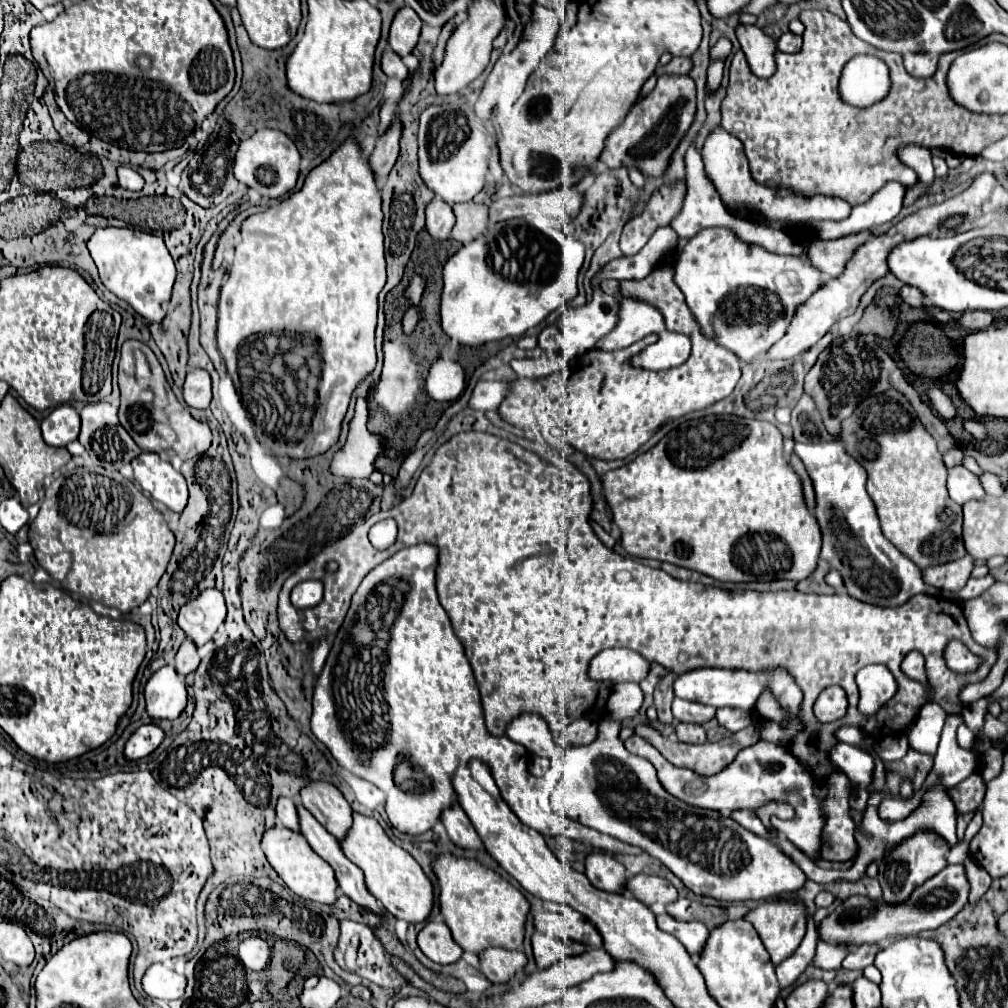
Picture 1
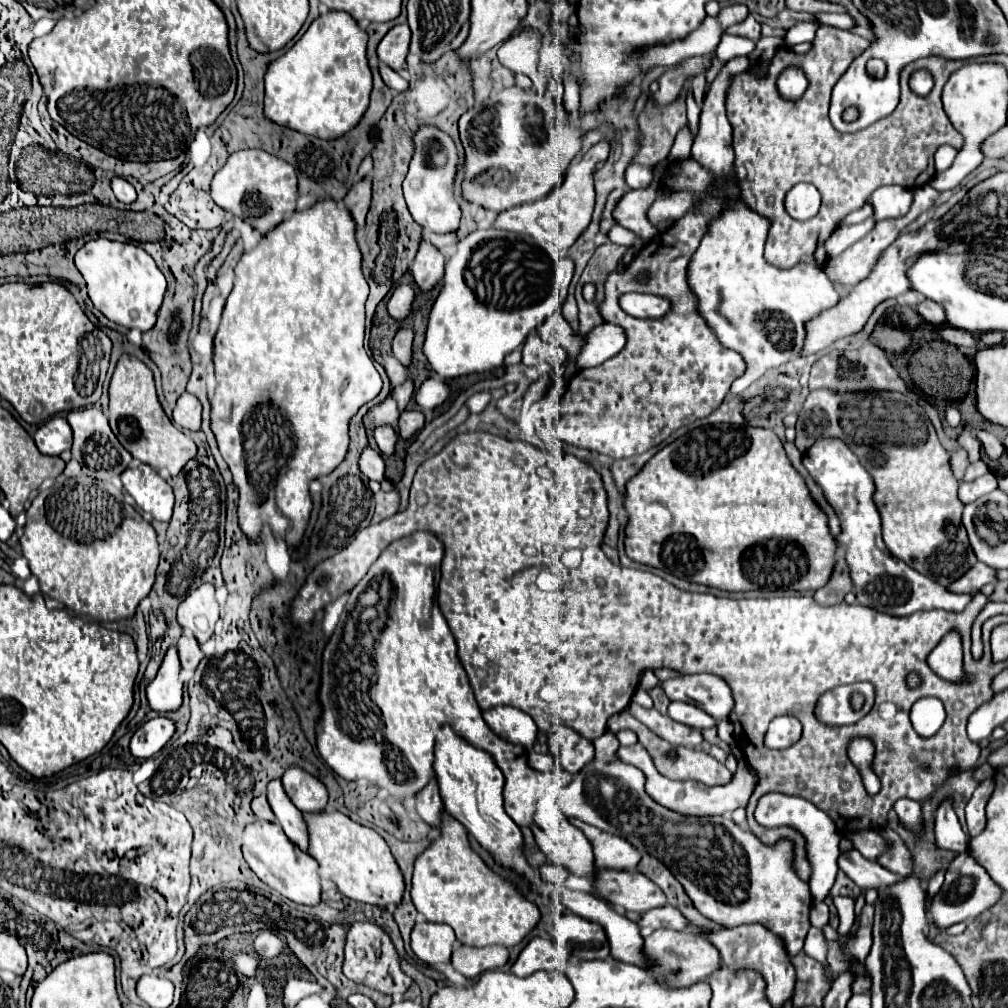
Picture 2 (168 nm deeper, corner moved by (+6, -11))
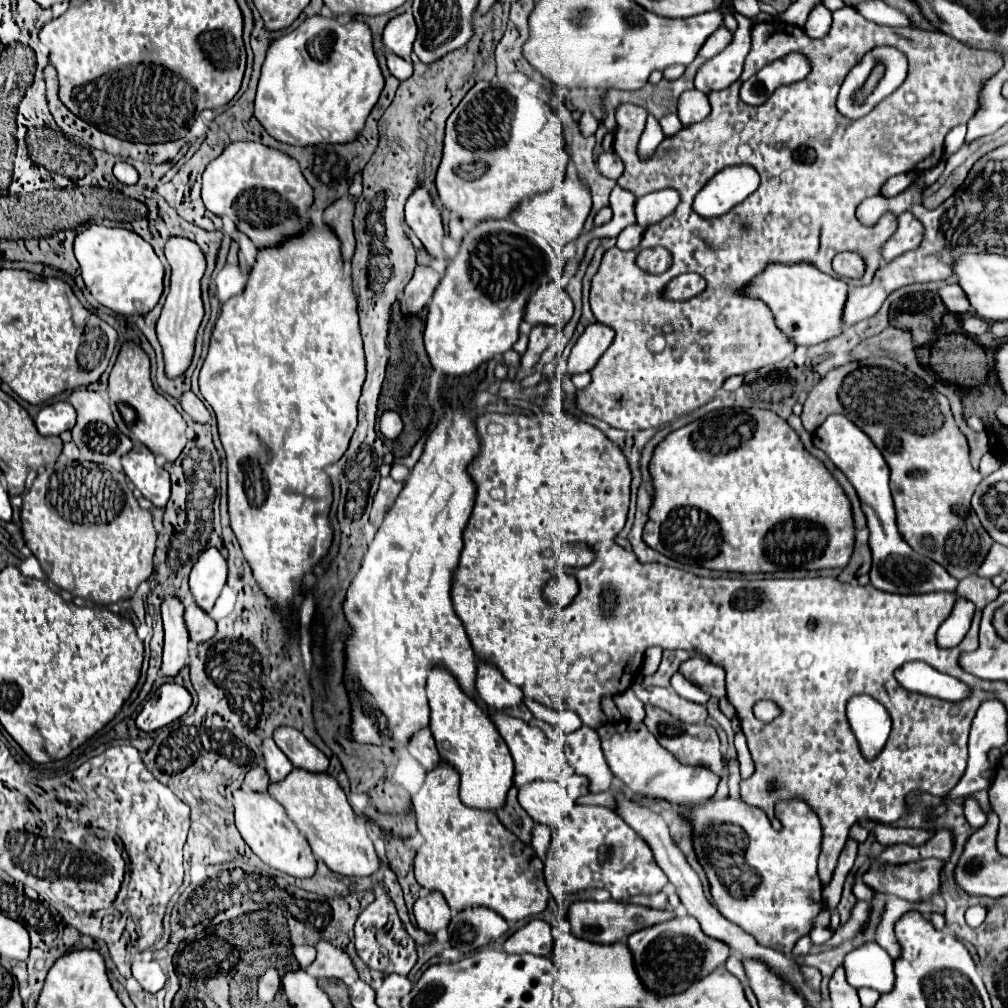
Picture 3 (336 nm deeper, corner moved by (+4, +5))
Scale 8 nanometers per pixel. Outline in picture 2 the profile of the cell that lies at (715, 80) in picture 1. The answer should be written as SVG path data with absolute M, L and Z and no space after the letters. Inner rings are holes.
M724 34L718 48L716 48L716 58L720 62L728 62L730 58L736 56L736 52L746 52L750 54L754 50L754 40L746 38L746 36L732 36L732 34Z

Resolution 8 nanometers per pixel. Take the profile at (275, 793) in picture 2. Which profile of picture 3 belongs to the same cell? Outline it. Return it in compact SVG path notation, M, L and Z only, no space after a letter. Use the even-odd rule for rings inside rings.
M272 738L264 740L262 752L264 752L264 768L266 768L268 776L270 776L270 780L272 782L278 782L278 780L286 778L288 772L292 770L292 764L284 756L284 752L276 746L276 742Z

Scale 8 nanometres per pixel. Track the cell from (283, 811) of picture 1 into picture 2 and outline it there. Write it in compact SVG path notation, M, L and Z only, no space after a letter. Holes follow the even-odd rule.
M258 796L258 798L254 798L254 800L252 800L252 810L254 810L254 814L256 814L258 820L276 822L276 816L274 816L274 812L272 812L272 808L270 808L266 796Z

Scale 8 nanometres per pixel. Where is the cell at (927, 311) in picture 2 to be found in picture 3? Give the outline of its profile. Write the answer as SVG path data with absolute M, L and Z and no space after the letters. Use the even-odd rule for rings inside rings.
M950 284L950 286L944 286L940 288L940 296L946 304L946 308L952 312L952 314L966 314L970 310L968 306L968 298L964 296L964 290L958 286L958 284Z

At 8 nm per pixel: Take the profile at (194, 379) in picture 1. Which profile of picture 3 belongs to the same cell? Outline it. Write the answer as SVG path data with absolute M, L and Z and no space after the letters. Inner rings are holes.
M186 392L186 394L180 398L180 404L182 404L184 412L186 412L192 420L196 420L196 422L200 422L200 424L210 422L210 412L206 410L204 402L194 396L194 392Z

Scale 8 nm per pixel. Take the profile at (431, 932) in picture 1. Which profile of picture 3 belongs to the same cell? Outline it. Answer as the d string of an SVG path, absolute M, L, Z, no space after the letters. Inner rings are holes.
M422 890L420 898L414 902L414 916L418 928L426 930L428 934L436 934L440 928L448 926L452 912L440 892Z

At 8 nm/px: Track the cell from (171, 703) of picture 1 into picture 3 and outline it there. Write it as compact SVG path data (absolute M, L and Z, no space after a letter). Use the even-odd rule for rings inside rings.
M168 596L162 606L164 620L164 658L160 672L176 676L188 660L188 628L184 624L184 604L178 596Z

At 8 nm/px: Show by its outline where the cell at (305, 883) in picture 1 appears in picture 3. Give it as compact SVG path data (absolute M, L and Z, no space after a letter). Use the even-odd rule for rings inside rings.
M240 788L232 792L232 800L234 800L236 828L240 830L244 842L264 864L296 878L308 878L316 872L316 858L310 850L308 840L296 830L284 808L268 792L252 792Z

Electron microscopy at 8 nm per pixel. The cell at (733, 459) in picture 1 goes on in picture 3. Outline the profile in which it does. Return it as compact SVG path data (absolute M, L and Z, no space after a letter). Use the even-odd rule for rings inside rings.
M724 408L710 412L674 432L670 432L654 450L652 462L650 462L650 472L654 478L654 502L650 508L650 520L644 528L644 542L668 556L674 558L682 564L690 566L704 566L710 570L722 570L722 572L776 572L776 570L820 570L820 568L844 568L850 562L850 556L854 552L854 518L852 518L852 504L842 490L842 486L836 482L836 478L830 474L830 470L814 458L800 442L798 434L788 426L784 418L780 418L772 410L756 410L756 408ZM800 520L806 522L806 528L800 528Z

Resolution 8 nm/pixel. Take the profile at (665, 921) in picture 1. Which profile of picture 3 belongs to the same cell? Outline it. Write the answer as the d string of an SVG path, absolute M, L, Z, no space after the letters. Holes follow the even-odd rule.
M692 916L672 918L668 922L634 932L628 938L628 948L634 956L636 972L644 988L658 996L684 992L684 988L688 988L692 982L708 976L714 968L724 964L730 954L730 948L726 944L706 936L700 930L698 920L692 920Z

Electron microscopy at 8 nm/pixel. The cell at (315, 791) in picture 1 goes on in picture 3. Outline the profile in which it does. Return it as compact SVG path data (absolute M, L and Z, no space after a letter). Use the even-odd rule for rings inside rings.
M278 728L272 738L296 768L304 768L308 772L326 772L328 758L312 742L308 742L300 730Z

